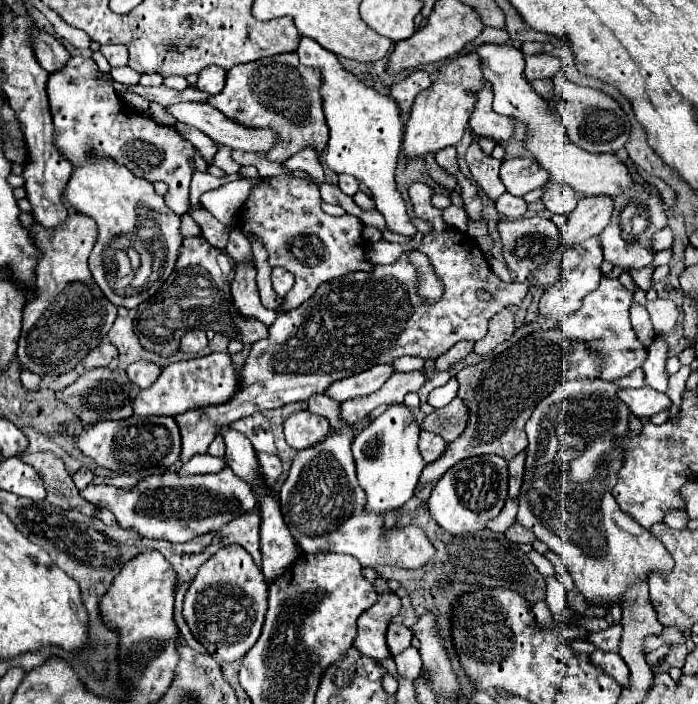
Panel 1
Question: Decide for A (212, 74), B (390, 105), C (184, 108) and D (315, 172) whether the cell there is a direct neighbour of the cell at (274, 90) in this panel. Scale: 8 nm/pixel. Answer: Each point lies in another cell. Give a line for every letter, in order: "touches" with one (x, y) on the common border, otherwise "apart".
A: touches (223, 86)
B: touches (319, 94)
C: touches (244, 125)
D: touches (301, 150)

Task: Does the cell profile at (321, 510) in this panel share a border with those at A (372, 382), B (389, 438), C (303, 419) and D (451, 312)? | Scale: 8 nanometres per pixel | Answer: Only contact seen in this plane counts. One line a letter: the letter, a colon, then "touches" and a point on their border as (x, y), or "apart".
A: touches (332, 397)
B: touches (358, 481)
C: touches (323, 417)
D: touches (314, 393)

